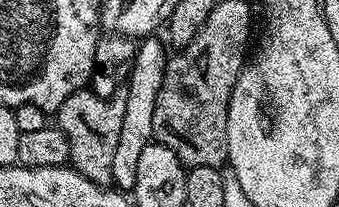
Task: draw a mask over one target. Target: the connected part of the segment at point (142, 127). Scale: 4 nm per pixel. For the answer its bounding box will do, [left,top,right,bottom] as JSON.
[111,35,167,190]

